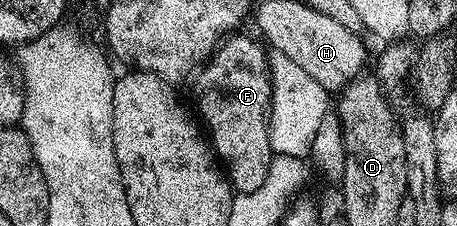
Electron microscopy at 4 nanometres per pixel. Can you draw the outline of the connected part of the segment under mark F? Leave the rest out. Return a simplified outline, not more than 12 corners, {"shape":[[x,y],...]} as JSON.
{"shape":[[223,38],[195,74],[195,116],[237,194],[262,187],[270,57]]}

